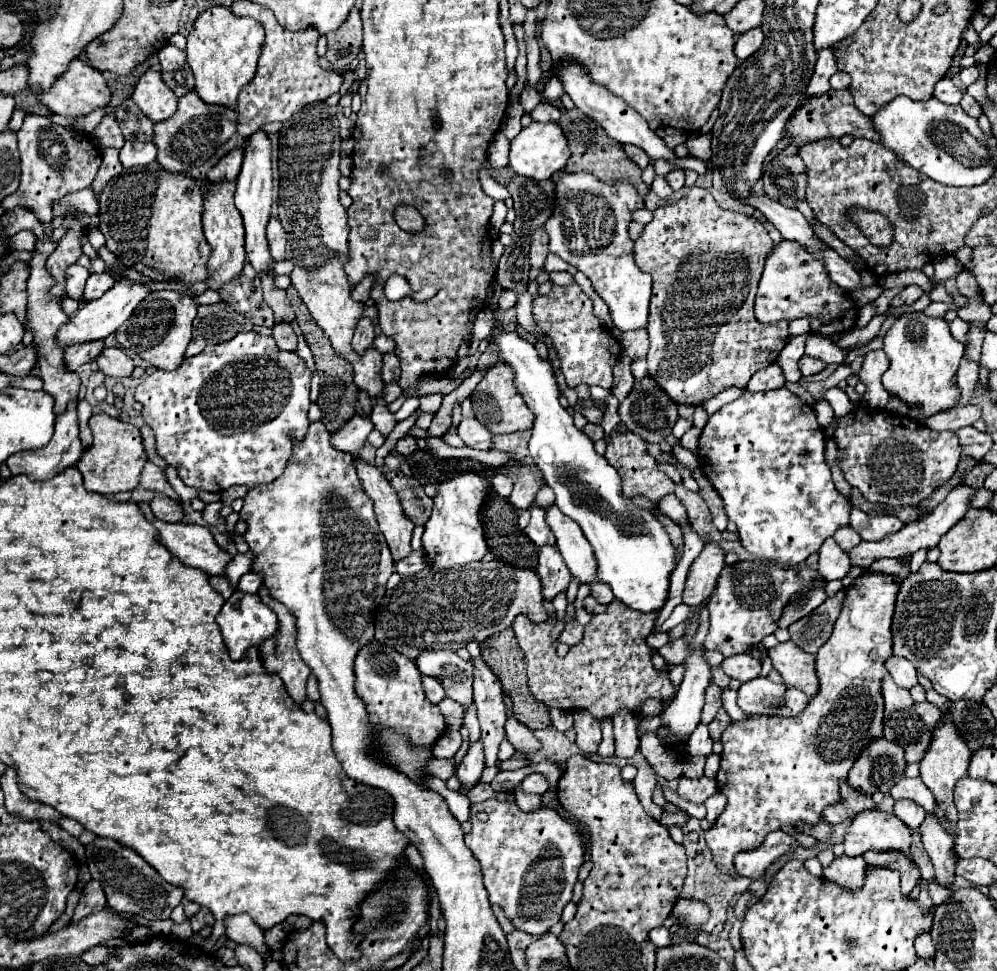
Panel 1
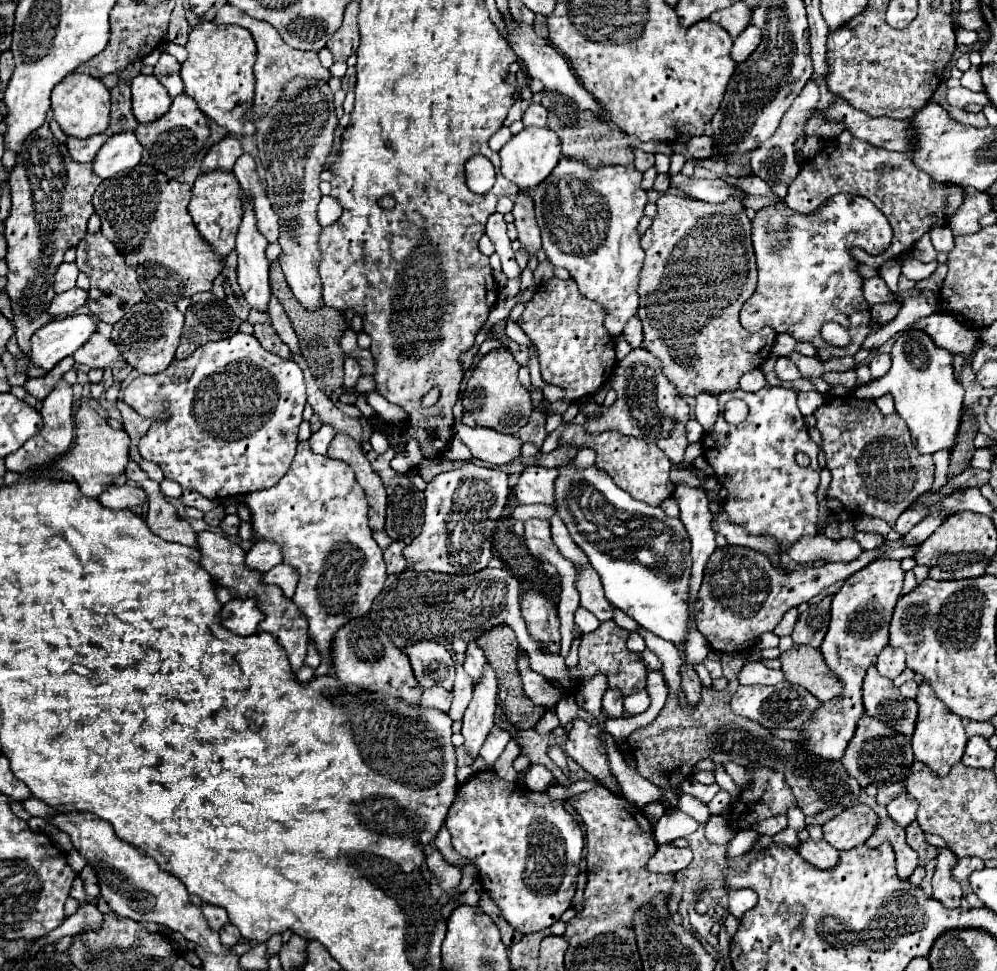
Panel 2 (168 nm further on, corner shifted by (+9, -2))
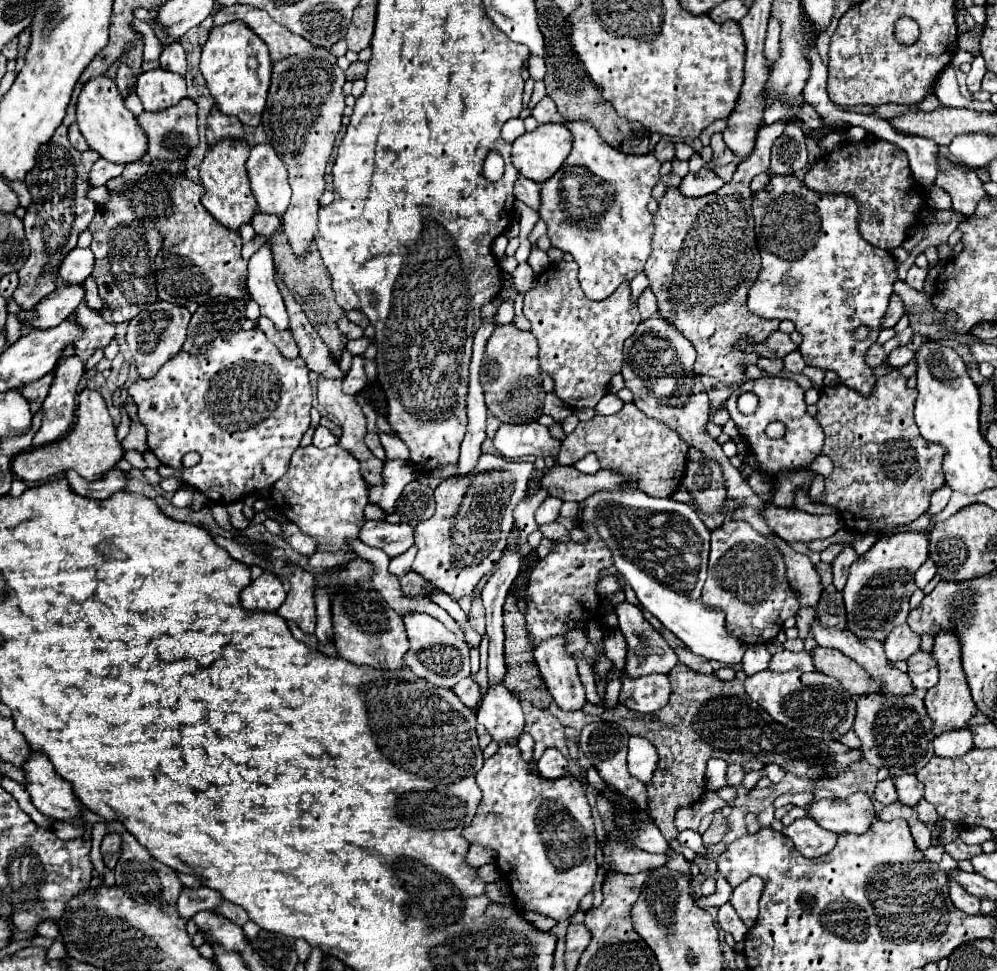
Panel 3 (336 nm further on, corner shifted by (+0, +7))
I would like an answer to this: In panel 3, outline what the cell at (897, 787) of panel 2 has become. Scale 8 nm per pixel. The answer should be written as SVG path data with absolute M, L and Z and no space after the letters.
M887 777L885 781L879 781L875 787L875 799L883 805L895 803L897 801L897 791L895 791L895 783L891 777Z

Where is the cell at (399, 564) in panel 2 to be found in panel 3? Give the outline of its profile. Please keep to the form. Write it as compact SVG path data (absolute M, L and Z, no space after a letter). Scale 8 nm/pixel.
M363 521L359 539L365 545L383 549L389 557L397 557L413 545L413 527L407 523L393 525L389 521Z

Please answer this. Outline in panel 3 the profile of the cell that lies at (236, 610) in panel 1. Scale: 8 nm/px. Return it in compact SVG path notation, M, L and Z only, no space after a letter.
M263 571L259 579L255 579L243 593L241 593L241 603L245 609L259 609L259 611L277 611L287 593L281 585L281 581L269 573Z

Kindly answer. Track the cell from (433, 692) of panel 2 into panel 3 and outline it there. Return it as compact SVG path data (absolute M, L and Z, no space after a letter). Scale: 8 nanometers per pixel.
M467 677L467 679L459 681L459 685L455 685L453 691L469 709L477 709L479 707L481 689L479 689L479 685L477 685L477 681L473 677Z

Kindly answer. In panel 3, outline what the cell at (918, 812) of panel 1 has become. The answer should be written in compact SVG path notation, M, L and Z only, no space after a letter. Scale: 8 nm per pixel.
M893 775L899 801L915 807L923 797L923 783L915 775Z

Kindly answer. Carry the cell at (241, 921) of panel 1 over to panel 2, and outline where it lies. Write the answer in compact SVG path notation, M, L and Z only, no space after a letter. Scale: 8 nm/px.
M202 904L202 912L204 912L204 918L206 918L206 922L208 922L208 926L212 928L212 930L220 930L224 924L228 924L228 914L226 914L226 910L222 910L222 908L216 908L216 906L210 906L210 904Z

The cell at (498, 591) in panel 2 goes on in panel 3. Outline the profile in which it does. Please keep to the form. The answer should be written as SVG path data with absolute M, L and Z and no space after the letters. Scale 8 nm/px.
M409 571L409 573L407 573L407 575L403 575L403 577L399 577L399 581L401 581L403 591L405 591L405 593L409 593L409 595L419 595L419 589L427 585L427 583L425 583L425 581L421 581L421 579L419 579L419 575L417 575L417 573L413 573L413 571Z

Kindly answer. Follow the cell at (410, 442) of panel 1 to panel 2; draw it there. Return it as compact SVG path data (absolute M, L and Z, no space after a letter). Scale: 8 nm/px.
M364 442L362 444L362 450L366 454L366 458L370 460L372 468L380 474L384 486L386 486L386 492L388 492L388 514L386 514L386 534L392 538L392 540L400 540L404 544L410 544L412 538L418 534L418 526L420 526L420 510L424 510L424 492L416 490L414 484L404 476L404 474L398 474L390 468L390 460L394 458L394 450L390 448L388 452L384 454L376 454L370 446L370 442Z

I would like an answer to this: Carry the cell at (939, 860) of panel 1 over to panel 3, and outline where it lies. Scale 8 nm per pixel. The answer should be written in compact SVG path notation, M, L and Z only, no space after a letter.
M949 881L949 891L951 891L951 901L953 901L953 905L955 905L957 909L961 909L961 911L965 911L965 913L969 913L969 915L981 913L981 911L979 911L979 899L973 897L973 895L969 895L959 883Z

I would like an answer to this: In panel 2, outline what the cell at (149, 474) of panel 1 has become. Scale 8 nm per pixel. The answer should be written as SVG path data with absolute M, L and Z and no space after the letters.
M130 462L126 466L126 478L146 490L148 504L150 504L146 522L148 522L148 528L156 536L160 536L164 540L180 542L184 546L196 546L196 532L192 532L188 520L180 518L178 510L162 496L158 482L150 480L136 462Z

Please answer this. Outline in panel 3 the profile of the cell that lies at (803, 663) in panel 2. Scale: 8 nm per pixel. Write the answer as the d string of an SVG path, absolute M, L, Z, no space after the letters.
M817 647L813 653L815 667L821 673L833 675L835 679L841 681L841 685L851 693L851 695L863 695L863 693L875 693L883 687L881 681L875 681L861 665L857 665L851 657L835 651L835 649L825 649Z

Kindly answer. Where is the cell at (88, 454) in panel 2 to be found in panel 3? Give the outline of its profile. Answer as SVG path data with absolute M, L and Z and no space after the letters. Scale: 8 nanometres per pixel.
M83 389L77 395L75 423L71 431L53 443L47 443L43 447L29 447L21 451L13 459L13 471L23 481L41 481L41 479L55 477L67 469L73 469L87 481L95 481L99 479L101 473L113 469L121 457L123 457L123 449L115 437L115 425L101 393L93 389Z

